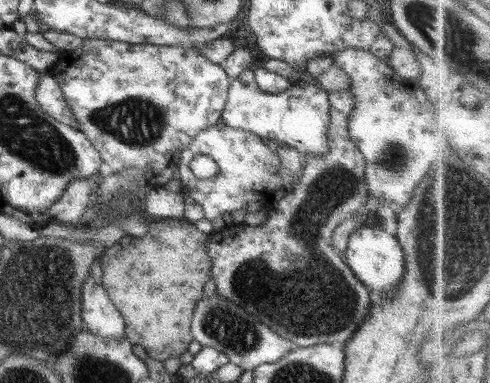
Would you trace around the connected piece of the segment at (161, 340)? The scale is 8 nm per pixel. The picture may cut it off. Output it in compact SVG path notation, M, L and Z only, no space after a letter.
M186 219L150 221L148 232L141 237L126 235L120 239L120 250L102 256L102 286L116 309L124 317L127 340L140 345L150 358L165 361L179 358L194 341L191 321L197 301L203 296L206 282L211 278L213 261L208 255L209 234L200 231Z

